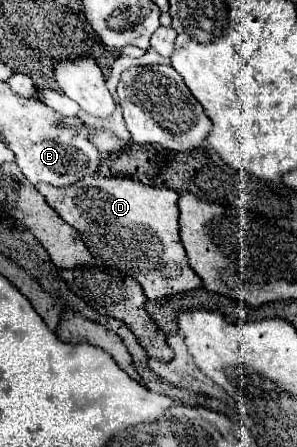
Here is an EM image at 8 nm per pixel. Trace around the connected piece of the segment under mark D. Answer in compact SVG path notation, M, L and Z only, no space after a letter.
M97 174L85 176L65 188L51 184L37 184L35 188L45 196L47 204L81 234L97 266L115 268L135 278L149 300L201 288L201 278L187 266L179 238L179 194L175 190L147 186L127 176L105 178Z

